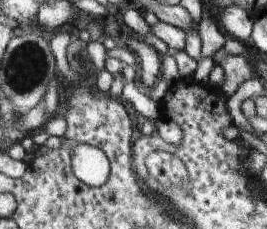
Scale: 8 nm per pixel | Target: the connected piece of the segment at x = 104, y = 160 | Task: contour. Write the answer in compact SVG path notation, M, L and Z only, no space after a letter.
M80 143L72 149L72 168L75 175L98 188L107 183L112 172L112 165L107 153L99 145Z

